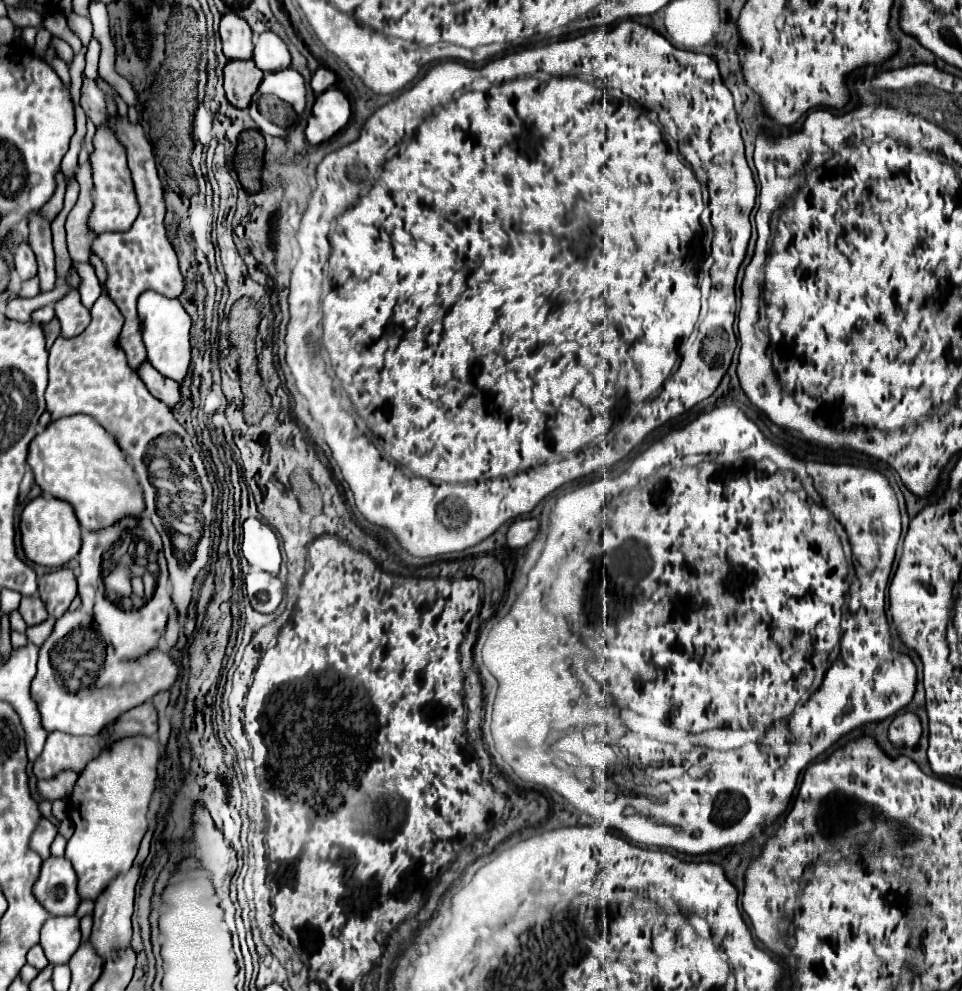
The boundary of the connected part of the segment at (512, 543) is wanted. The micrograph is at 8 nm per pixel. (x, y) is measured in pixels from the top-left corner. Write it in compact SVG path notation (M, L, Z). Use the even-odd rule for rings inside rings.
M534 518L516 520L506 532L506 544L510 548L524 548L538 534L538 522Z

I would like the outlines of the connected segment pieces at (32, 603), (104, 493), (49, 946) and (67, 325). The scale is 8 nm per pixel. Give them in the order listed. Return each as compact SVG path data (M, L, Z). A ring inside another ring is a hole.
M30 596L30 598L22 598L20 608L18 608L22 620L26 622L26 626L34 626L40 624L48 618L48 612L44 608L44 604L38 600L38 596Z
M76 414L76 416L50 420L50 424L30 442L26 464L30 466L34 474L34 482L42 488L42 492L68 502L74 508L80 526L86 530L106 528L108 524L114 524L124 516L140 518L140 514L144 512L142 490L138 486L132 466L128 464L124 452L118 448L116 440L90 416Z
M50 916L40 930L44 956L50 964L68 964L80 946L80 920L72 916Z
M70 290L64 298L60 298L54 304L54 310L56 310L56 318L60 320L60 326L62 326L62 336L68 336L68 338L78 336L88 326L90 310L82 306L78 290Z

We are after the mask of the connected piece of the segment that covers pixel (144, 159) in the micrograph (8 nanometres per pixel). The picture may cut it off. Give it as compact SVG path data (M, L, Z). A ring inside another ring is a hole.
M84 76L82 88L80 88L80 106L86 112L86 116L94 122L96 128L108 124L112 128L112 132L116 134L118 142L126 148L128 168L130 168L132 182L134 182L134 192L136 192L138 204L140 204L140 214L128 232L104 232L92 244L92 252L96 252L96 256L102 258L106 272L108 272L108 280L106 280L108 294L124 316L124 326L122 326L122 332L118 338L118 346L126 352L130 368L136 370L138 364L142 364L146 360L144 344L140 344L140 328L138 328L138 320L136 320L136 296L140 296L140 292L144 292L144 290L156 290L168 298L178 298L184 290L184 280L182 280L182 274L178 268L176 252L166 238L164 190L162 190L162 182L158 178L156 162L152 156L152 146L146 140L142 126L132 124L128 118L122 118L120 114L110 116L108 108L106 108L108 106L106 92L102 92L98 82L88 76Z

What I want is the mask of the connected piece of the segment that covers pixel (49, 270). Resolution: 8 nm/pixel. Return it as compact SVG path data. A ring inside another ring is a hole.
M32 214L28 220L28 242L32 250L36 250L38 258L38 276L40 276L40 292L48 292L54 288L56 272L54 272L54 248L52 248L52 230L50 222L38 214Z

